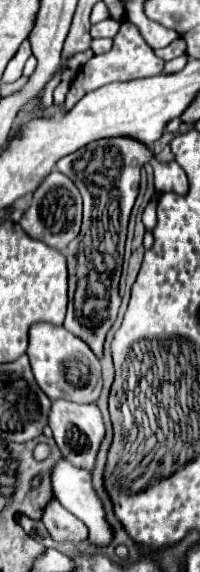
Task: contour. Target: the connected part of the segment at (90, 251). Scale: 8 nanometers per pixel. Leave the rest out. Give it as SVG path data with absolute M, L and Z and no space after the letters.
M133 137L99 139L63 157L57 171L73 179L83 197L83 227L77 239L67 247L69 267L69 309L65 329L83 339L101 359L107 331L117 319L121 307L119 277L127 237L127 221L139 193L141 167L153 163L153 151Z

